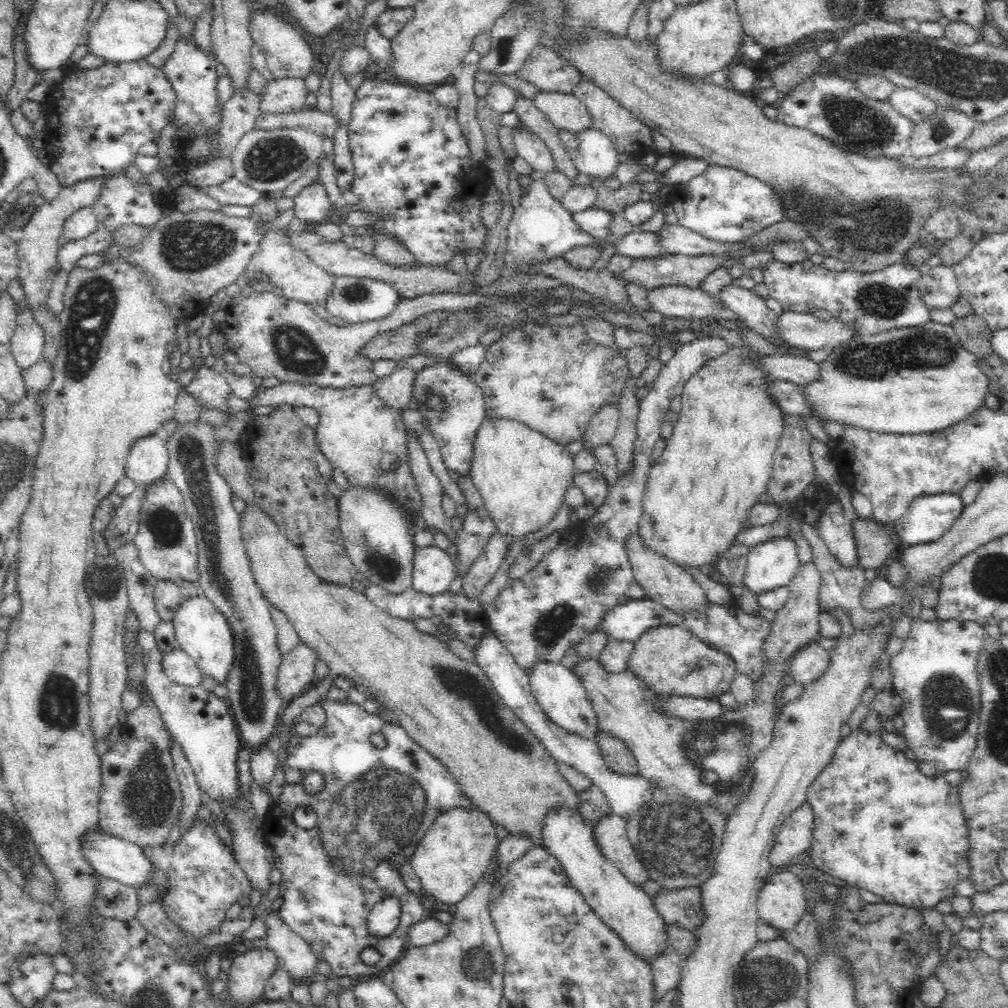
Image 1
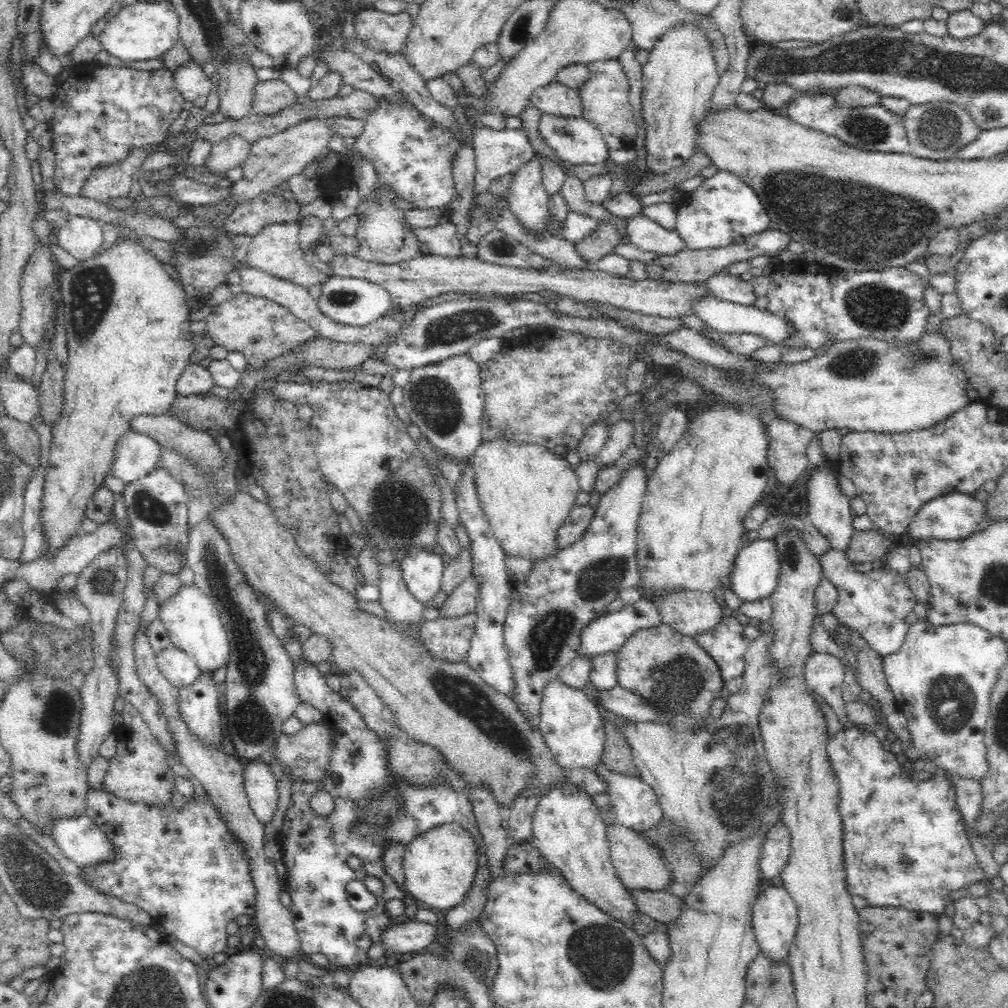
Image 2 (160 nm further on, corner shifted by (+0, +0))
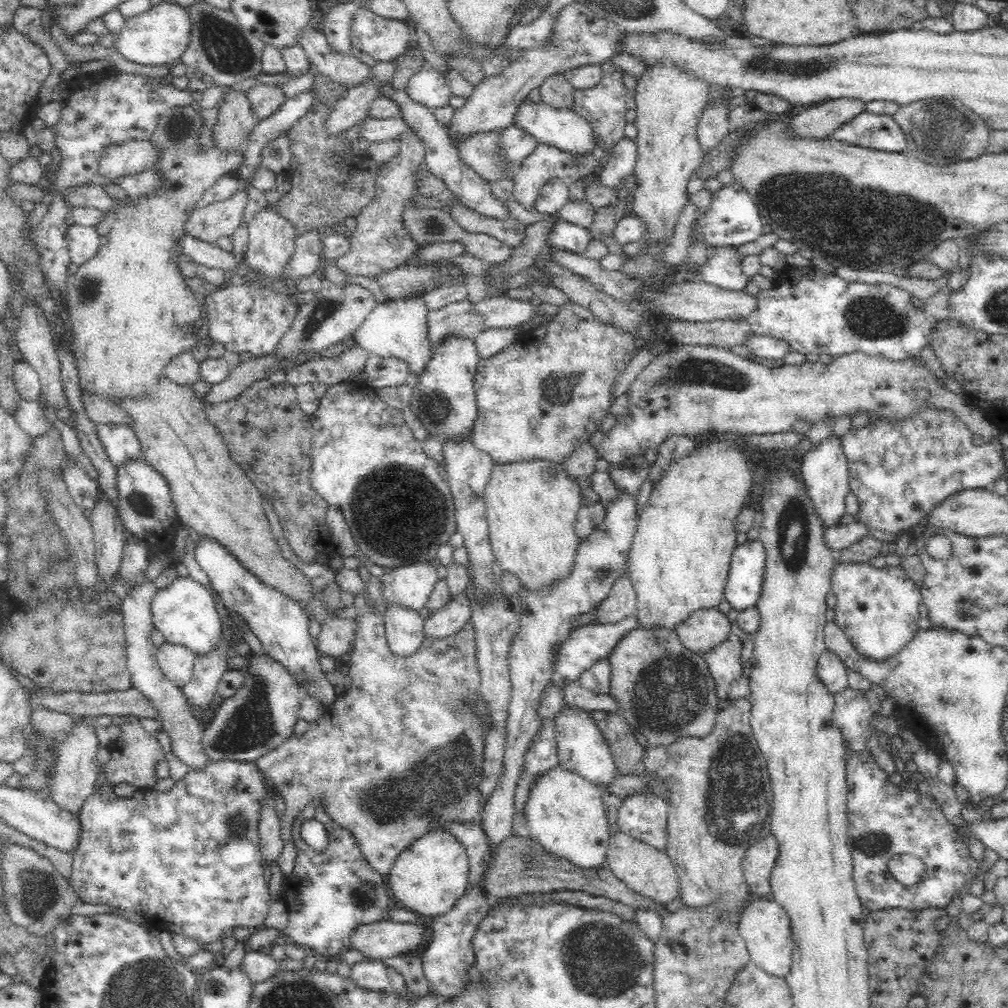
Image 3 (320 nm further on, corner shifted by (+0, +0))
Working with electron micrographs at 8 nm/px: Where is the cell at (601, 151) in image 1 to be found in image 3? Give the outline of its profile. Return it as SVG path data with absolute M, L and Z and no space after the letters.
M522 100L518 104L512 125L516 125L516 127L530 133L538 143L552 144L552 146L557 146L560 150L573 152L574 154L595 152L592 127L584 118L567 108L554 108L542 101Z

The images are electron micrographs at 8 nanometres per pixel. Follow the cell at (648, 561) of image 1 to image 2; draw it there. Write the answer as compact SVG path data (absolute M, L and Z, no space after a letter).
M670 592L655 600L659 606L661 622L669 624L678 633L696 638L703 632L711 631L726 616L722 606L716 602L715 594L710 592Z

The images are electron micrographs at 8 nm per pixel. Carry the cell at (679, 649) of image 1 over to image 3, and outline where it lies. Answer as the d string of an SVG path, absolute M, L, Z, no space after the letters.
M635 628L618 640L606 659L611 668L608 693L616 699L618 714L644 736L648 747L669 745L682 737L704 738L712 732L719 713L714 679L703 655L681 646L676 631Z

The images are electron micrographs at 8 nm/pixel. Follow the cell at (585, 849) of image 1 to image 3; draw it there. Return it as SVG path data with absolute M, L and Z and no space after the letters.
M561 764L550 767L546 772L540 772L536 782L532 782L532 789L528 801L523 809L523 816L527 821L530 837L541 844L553 857L561 857L570 861L574 866L582 869L602 869L607 863L610 835L605 807L603 806L602 790L586 780L583 776L564 768Z

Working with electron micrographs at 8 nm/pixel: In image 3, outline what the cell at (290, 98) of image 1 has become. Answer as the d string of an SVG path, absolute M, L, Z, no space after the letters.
M257 83L254 87L249 88L246 97L248 97L250 109L257 122L272 116L285 101L281 87L266 86L262 83Z

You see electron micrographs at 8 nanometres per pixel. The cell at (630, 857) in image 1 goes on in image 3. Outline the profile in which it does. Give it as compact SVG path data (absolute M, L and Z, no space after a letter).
M621 831L610 836L606 867L630 890L652 899L654 903L664 905L679 896L679 878L667 852L661 852Z

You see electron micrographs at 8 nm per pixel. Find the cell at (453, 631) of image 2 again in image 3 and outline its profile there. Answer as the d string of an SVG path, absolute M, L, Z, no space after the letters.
M360 595L354 596L352 607L357 613L357 631L355 641L351 649L350 668L348 676L351 678L351 686L347 690L341 690L337 699L326 708L326 712L314 722L309 724L308 730L300 735L292 735L281 745L259 756L255 762L257 767L270 779L273 791L280 793L286 804L286 811L282 816L281 834L282 840L289 843L293 838L293 824L300 812L308 808L312 802L320 802L328 817L341 828L348 830L357 841L358 847L364 859L370 864L372 870L380 875L387 876L394 860L406 850L406 847L422 838L430 831L442 830L444 822L458 822L459 824L474 824L480 820L482 808L482 789L480 779L483 775L483 762L485 753L484 732L481 726L481 718L473 711L473 702L480 698L480 673L476 662L476 641L474 641L474 627L468 621L457 633L441 639L423 639L421 647L409 657L398 657L390 652L387 645L385 624L382 614L378 611L368 611L366 600Z

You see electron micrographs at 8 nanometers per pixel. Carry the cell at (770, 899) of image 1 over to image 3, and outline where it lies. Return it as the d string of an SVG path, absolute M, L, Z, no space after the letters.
M771 897L750 898L742 909L737 930L745 941L746 952L750 955L749 962L772 976L784 979L790 972L794 950L790 919L786 916L786 911Z

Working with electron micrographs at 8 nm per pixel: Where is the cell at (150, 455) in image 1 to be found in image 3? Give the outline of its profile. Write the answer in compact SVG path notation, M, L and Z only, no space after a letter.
M94 423L96 434L100 439L110 462L116 467L136 460L144 460L140 444L130 426L126 424Z

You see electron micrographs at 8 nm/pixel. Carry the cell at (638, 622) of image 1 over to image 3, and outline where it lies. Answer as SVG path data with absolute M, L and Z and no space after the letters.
M635 615L626 617L616 624L606 623L603 625L588 624L576 627L566 636L566 640L556 648L554 654L554 678L565 680L566 682L578 681L579 676L590 668L596 660L607 658L610 650L616 646L618 640L627 632L638 628L638 621Z

